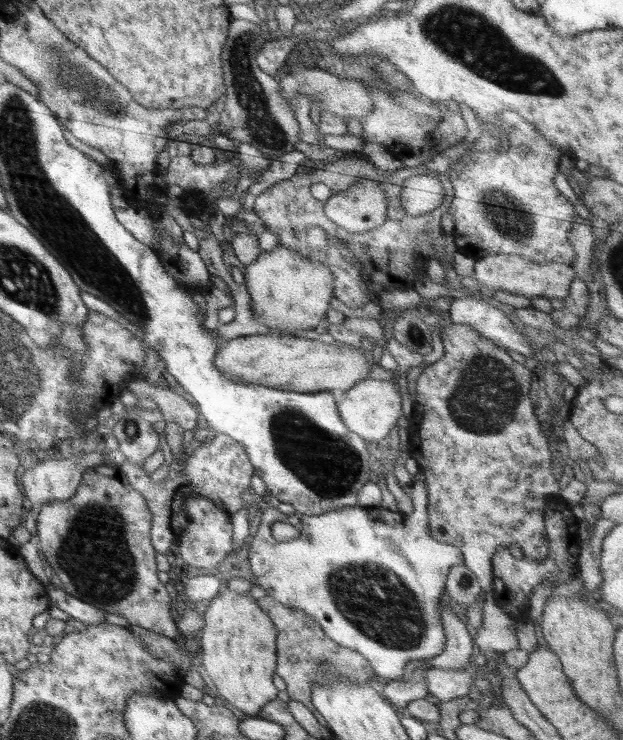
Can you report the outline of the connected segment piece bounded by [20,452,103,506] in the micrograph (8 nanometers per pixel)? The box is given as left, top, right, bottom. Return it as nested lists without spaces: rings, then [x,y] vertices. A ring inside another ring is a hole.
[[[99,452],[81,453],[77,460],[73,459],[52,459],[36,460],[30,468],[21,471],[20,485],[24,490],[24,495],[28,506],[36,504],[46,505],[53,500],[68,500],[80,486],[81,478],[89,468],[103,464],[103,457]]]

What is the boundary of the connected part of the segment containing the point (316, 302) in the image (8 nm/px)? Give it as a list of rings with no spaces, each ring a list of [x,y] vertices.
[[[278,244],[268,253],[261,251],[258,259],[245,267],[245,288],[252,300],[252,313],[271,330],[270,334],[294,335],[287,332],[315,329],[330,308],[330,299],[334,297],[334,275],[328,264],[302,257]]]

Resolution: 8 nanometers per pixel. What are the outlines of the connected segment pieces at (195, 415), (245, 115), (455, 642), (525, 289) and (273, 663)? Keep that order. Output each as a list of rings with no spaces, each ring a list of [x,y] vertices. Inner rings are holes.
[[[134,380],[128,390],[137,397],[153,400],[162,414],[164,422],[177,422],[184,430],[194,431],[202,423],[199,409],[193,402],[175,394],[172,388],[153,387],[145,380]]]
[[[231,19],[225,49],[221,53],[224,93],[226,95],[225,112],[234,129],[228,136],[241,143],[252,144],[264,156],[271,159],[292,152],[299,141],[299,122],[289,102],[279,92],[275,77],[260,70],[257,54],[265,41],[270,40],[271,27],[264,23],[254,24],[250,20]]]
[[[440,604],[441,619],[447,638],[445,649],[440,656],[421,659],[414,664],[424,667],[438,667],[444,670],[462,670],[474,655],[473,639],[466,629],[466,625],[455,615],[453,609]]]
[[[503,253],[487,255],[474,263],[474,275],[482,284],[482,293],[492,296],[503,292],[512,292],[530,299],[533,296],[544,296],[551,298],[564,298],[568,296],[570,286],[576,279],[576,271],[570,264],[534,263],[517,255],[506,255]]]
[[[224,586],[211,600],[211,604],[203,612],[205,626],[201,628],[197,642],[201,645],[201,652],[197,660],[219,690],[219,700],[225,704],[232,704],[249,716],[258,716],[259,710],[271,700],[277,698],[278,689],[273,683],[277,667],[277,630],[270,617],[258,606],[257,600],[247,593],[238,593]]]

